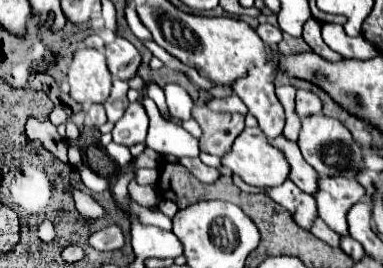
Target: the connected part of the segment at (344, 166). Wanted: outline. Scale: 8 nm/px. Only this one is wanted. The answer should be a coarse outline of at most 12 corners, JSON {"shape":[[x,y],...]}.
{"shape":[[324,114],[304,116],[298,148],[320,174],[354,178],[362,150]]}

